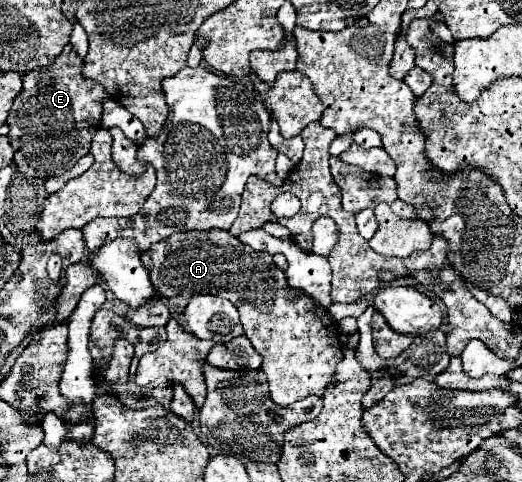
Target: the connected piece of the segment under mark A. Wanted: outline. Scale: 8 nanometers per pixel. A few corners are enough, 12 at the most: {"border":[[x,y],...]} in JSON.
{"border":[[223,229],[141,254],[161,297],[237,307],[279,407],[323,397],[341,331]]}

